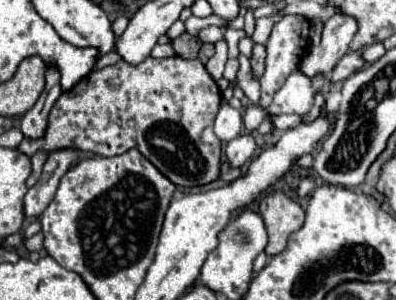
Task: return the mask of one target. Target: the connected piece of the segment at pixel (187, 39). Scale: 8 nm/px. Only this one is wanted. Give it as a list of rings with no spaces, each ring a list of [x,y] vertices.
[[[184,32],[180,38],[172,42],[172,46],[176,54],[182,58],[196,58],[196,36],[190,36],[188,32]]]

